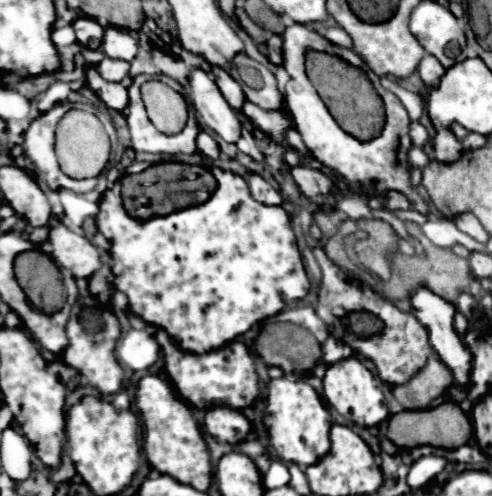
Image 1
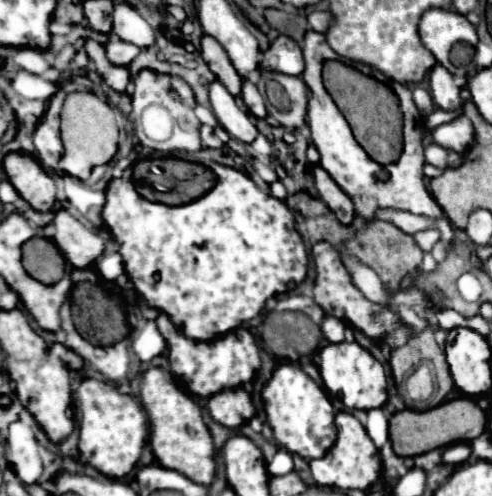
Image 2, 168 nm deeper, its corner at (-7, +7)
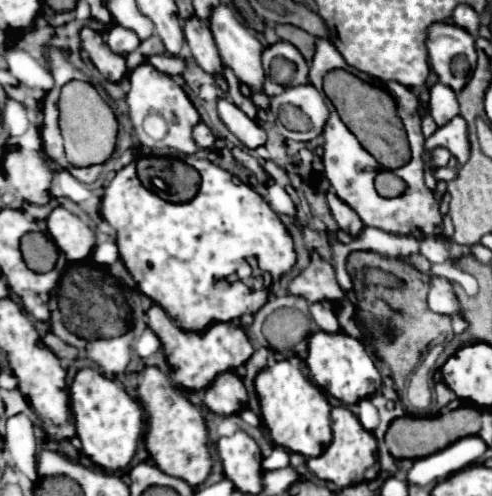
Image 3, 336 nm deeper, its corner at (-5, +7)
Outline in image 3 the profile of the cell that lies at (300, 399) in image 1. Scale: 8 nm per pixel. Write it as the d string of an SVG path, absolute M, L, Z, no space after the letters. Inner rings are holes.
M277 361L275 365L265 367L255 377L255 389L259 395L263 423L277 445L305 457L319 457L327 449L331 441L331 405L323 391L309 381L299 367L289 361Z

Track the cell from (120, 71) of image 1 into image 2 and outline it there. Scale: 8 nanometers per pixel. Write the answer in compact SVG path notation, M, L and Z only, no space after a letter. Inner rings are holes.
M109 41L105 45L107 51L107 59L115 65L129 65L137 55L139 55L139 47L131 45L127 41Z

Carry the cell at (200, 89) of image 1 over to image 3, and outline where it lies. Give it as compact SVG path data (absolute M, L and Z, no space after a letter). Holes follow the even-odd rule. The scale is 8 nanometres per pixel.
M221 97L217 101L217 111L221 121L227 125L227 129L249 149L255 149L259 145L263 145L267 141L265 131L253 121L249 119L235 103L231 103L229 99Z

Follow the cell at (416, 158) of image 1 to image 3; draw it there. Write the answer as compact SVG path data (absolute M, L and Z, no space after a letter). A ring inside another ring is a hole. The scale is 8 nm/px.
M437 147L431 153L431 161L433 161L435 167L445 167L447 161L449 161L449 157L451 157L451 153L447 149L443 149L443 147Z

